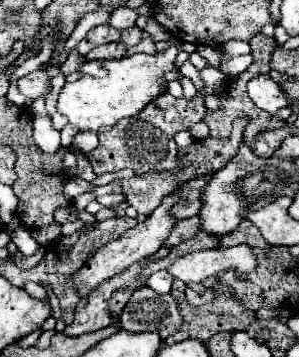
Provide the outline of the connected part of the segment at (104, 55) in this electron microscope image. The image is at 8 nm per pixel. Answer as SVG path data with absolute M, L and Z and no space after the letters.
M110 43L110 45L100 45L96 49L92 49L86 59L92 61L92 59L120 59L126 55L126 47L120 45L120 43Z

